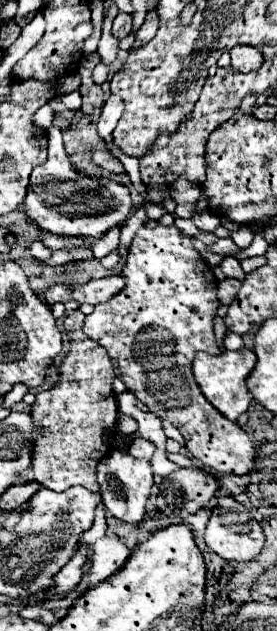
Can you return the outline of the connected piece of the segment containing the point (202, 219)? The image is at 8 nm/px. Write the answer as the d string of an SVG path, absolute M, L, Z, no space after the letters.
M203 211L203 213L195 213L193 215L193 223L203 229L203 231L215 231L215 227L221 223L217 215L213 215L211 211Z

